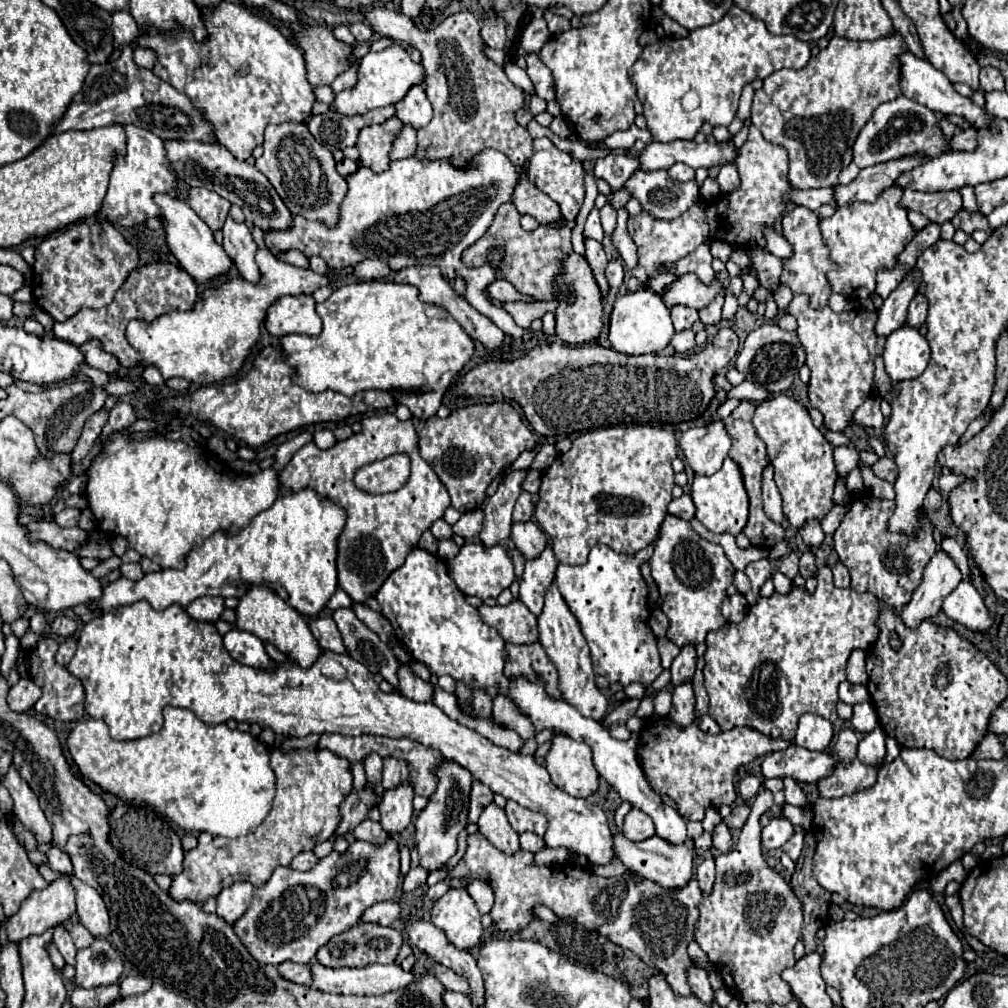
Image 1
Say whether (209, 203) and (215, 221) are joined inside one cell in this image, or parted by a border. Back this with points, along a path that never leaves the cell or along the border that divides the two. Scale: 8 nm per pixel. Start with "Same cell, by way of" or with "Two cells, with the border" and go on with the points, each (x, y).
Same cell, by way of (214, 212)

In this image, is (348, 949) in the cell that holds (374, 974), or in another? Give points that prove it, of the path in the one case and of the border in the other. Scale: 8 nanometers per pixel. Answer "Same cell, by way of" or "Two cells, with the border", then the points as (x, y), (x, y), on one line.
Two cells, with the border (315, 959), (318, 962), (320, 962), (320, 964), (323, 964), (324, 966), (330, 968), (365, 968), (366, 966), (375, 963), (385, 965), (394, 963)

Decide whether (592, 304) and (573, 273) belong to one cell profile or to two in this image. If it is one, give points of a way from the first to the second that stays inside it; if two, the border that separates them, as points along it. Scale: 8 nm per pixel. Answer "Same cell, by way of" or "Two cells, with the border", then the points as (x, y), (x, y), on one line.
Same cell, by way of (582, 287)

